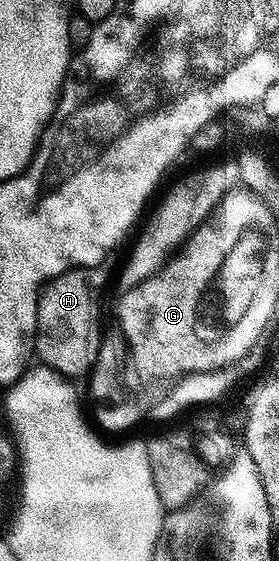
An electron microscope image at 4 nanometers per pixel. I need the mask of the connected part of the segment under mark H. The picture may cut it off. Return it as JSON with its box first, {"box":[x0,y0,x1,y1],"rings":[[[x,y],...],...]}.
{"box":[35,267,108,378],"rings":[[[107,267],[72,268],[41,287],[36,311],[35,355],[39,363],[65,378],[87,377],[100,357],[100,291],[108,284]]]}

